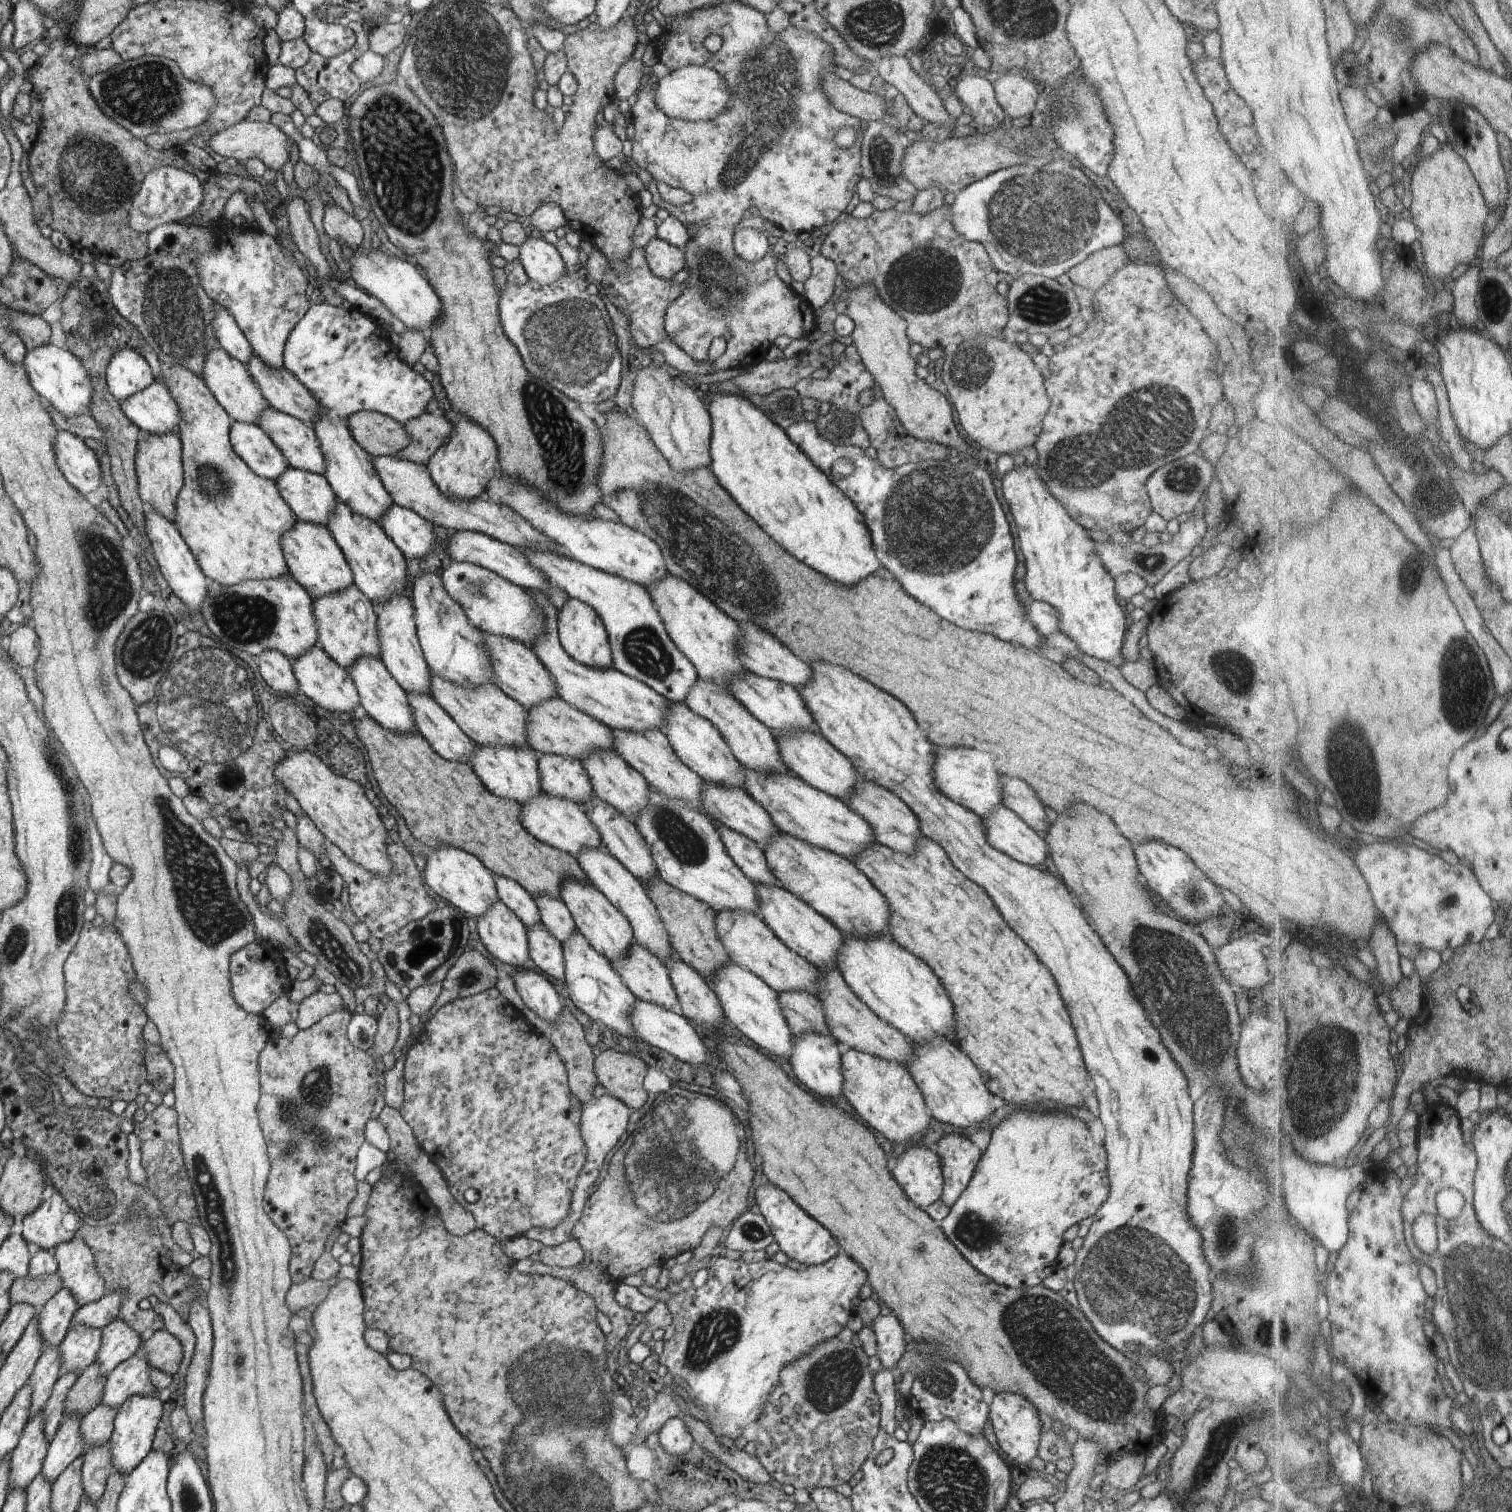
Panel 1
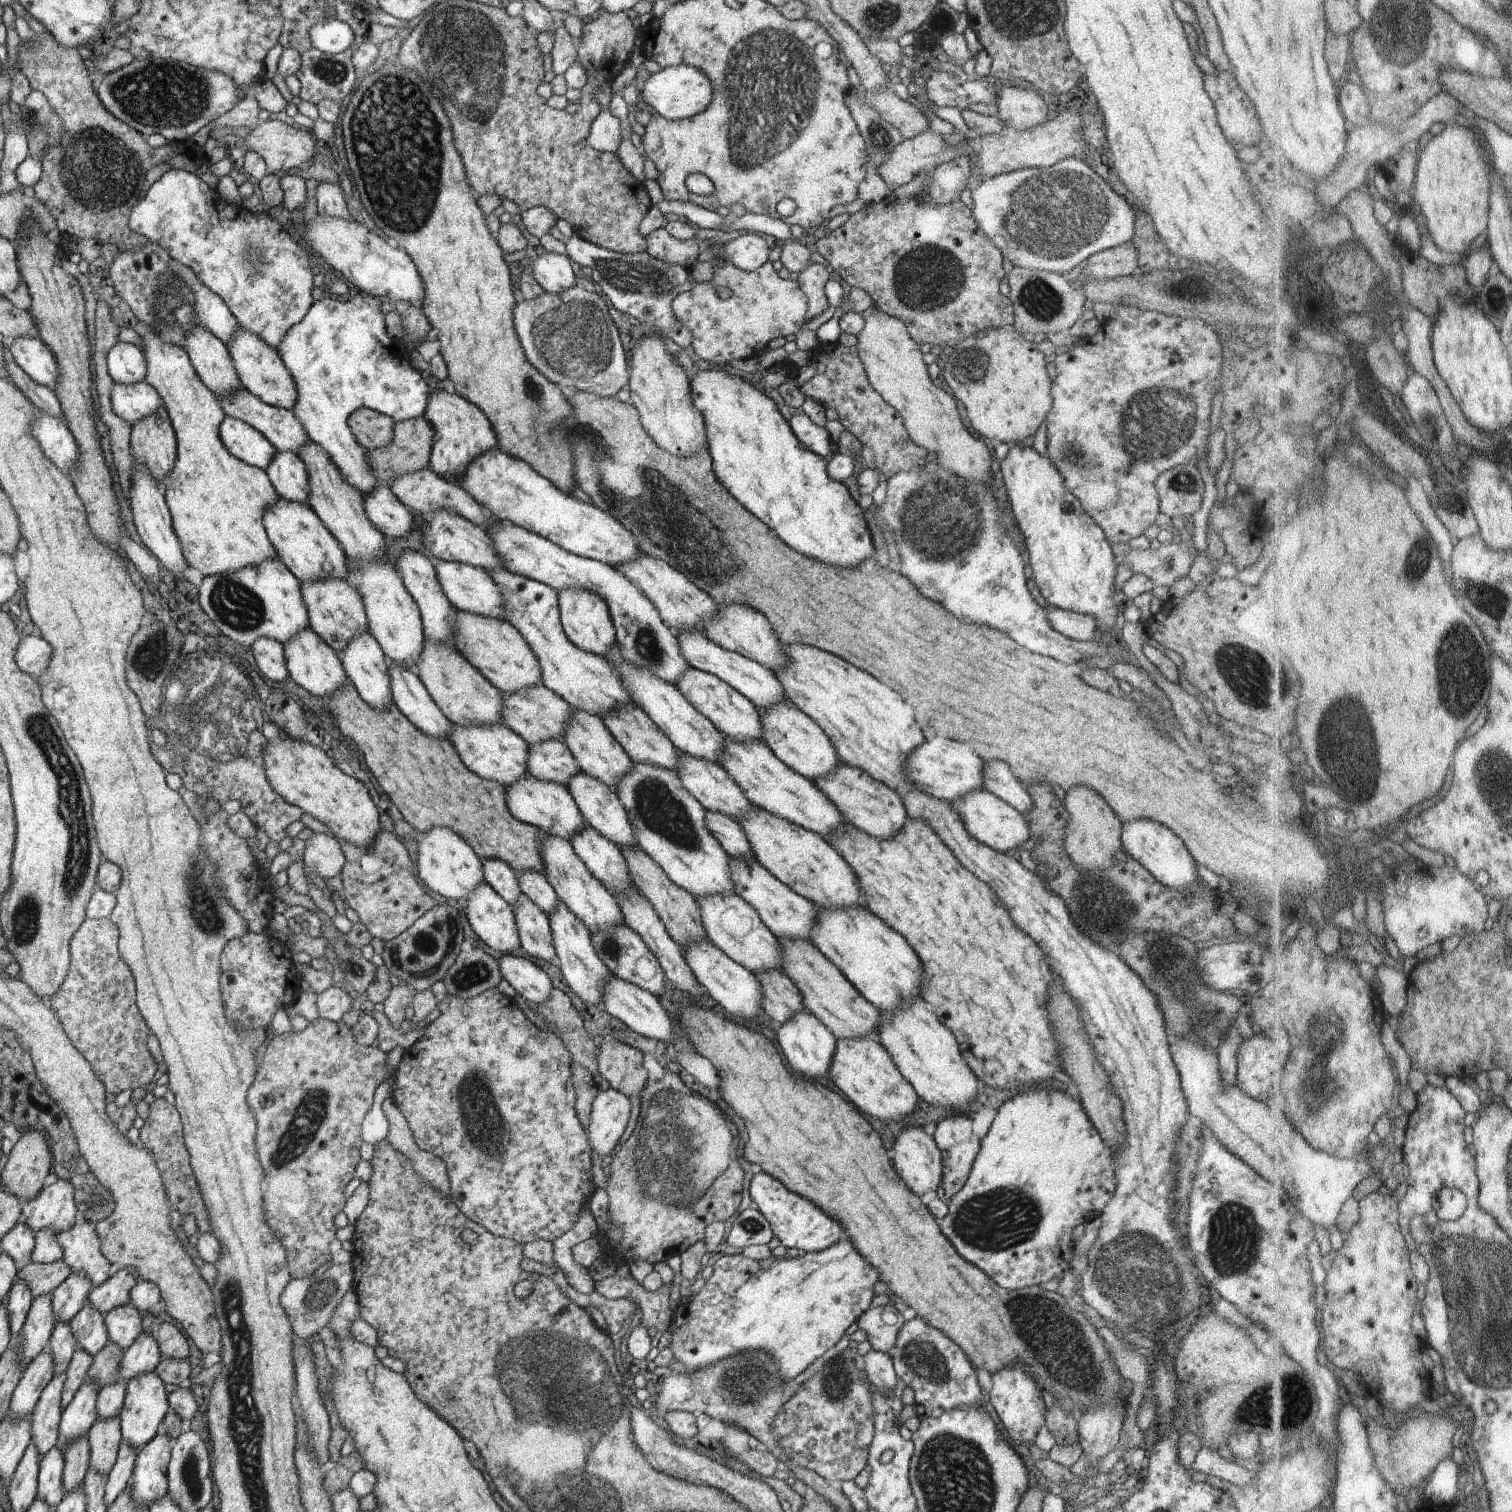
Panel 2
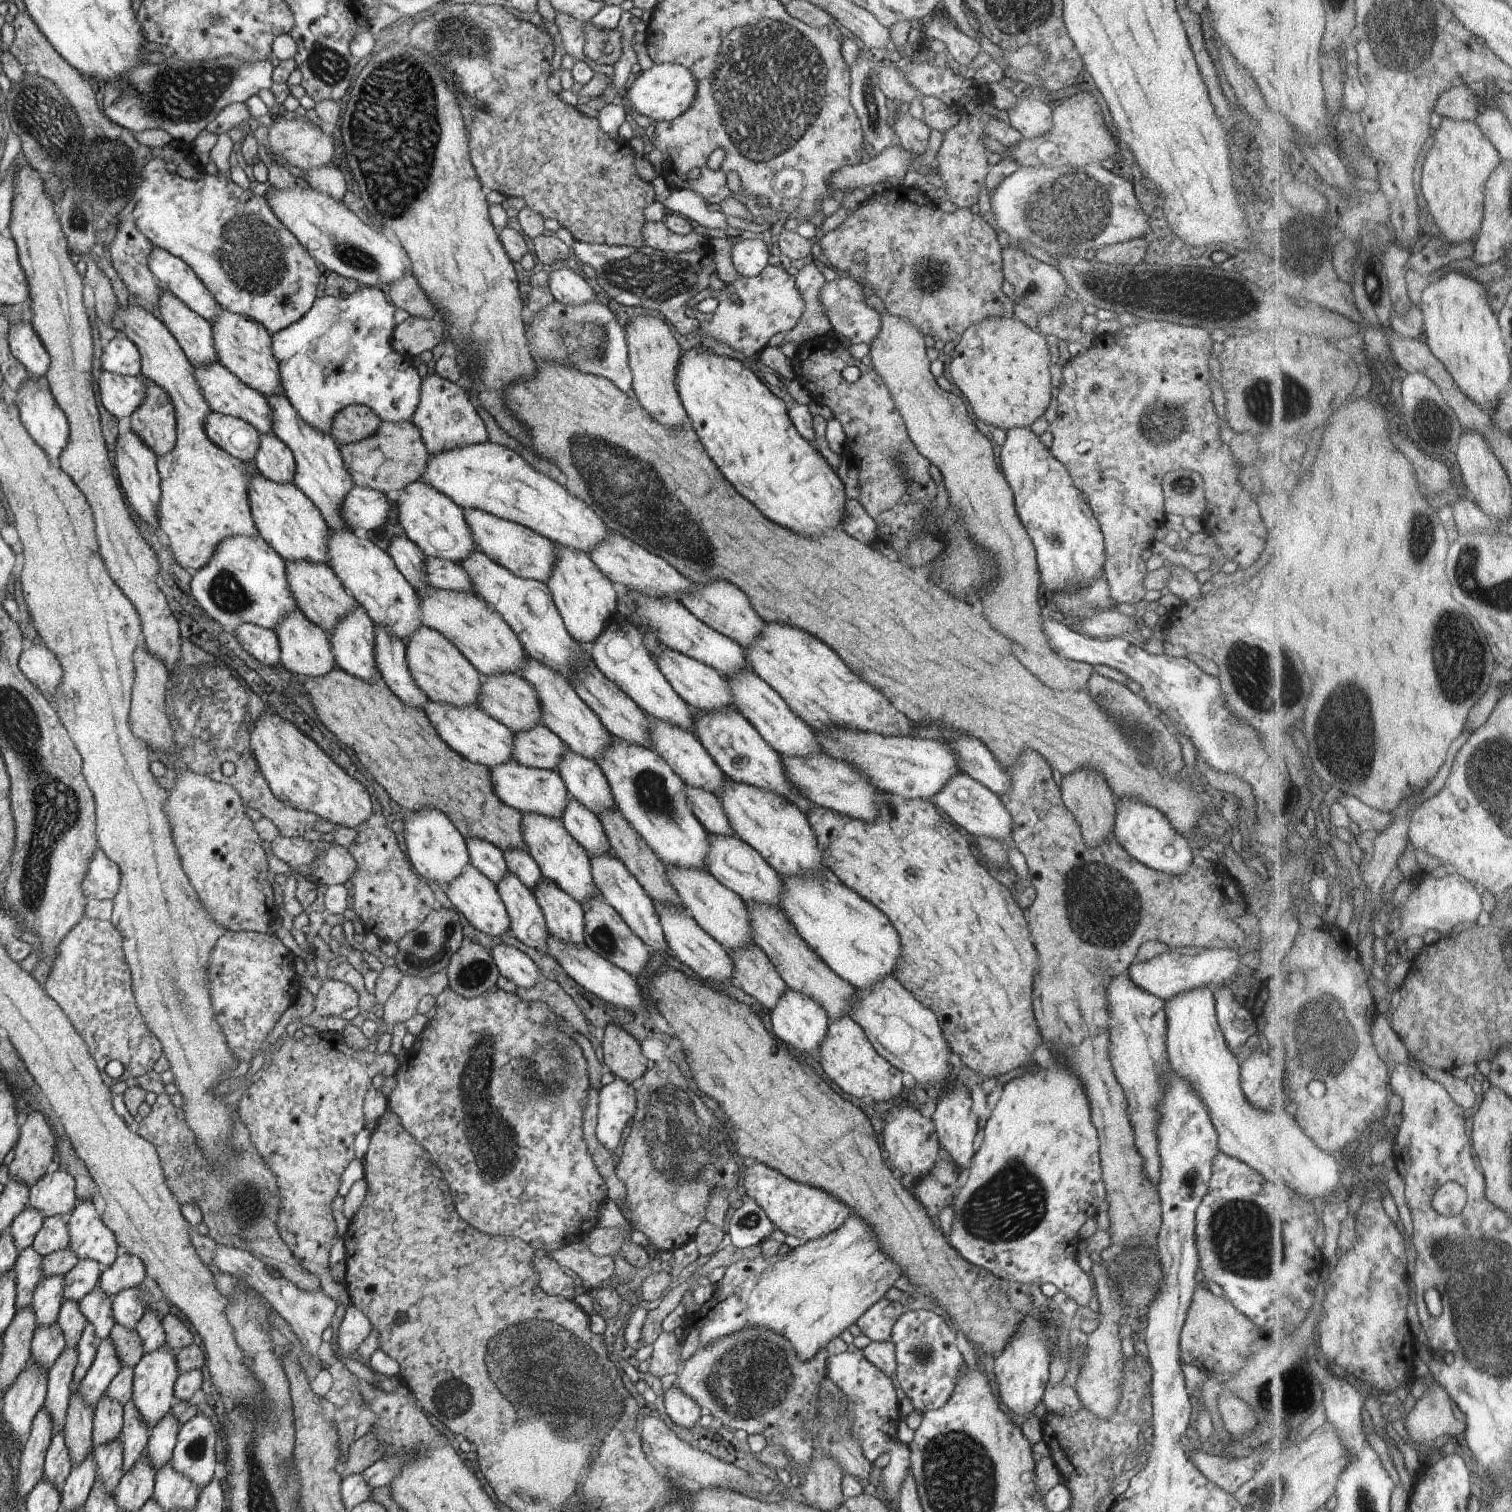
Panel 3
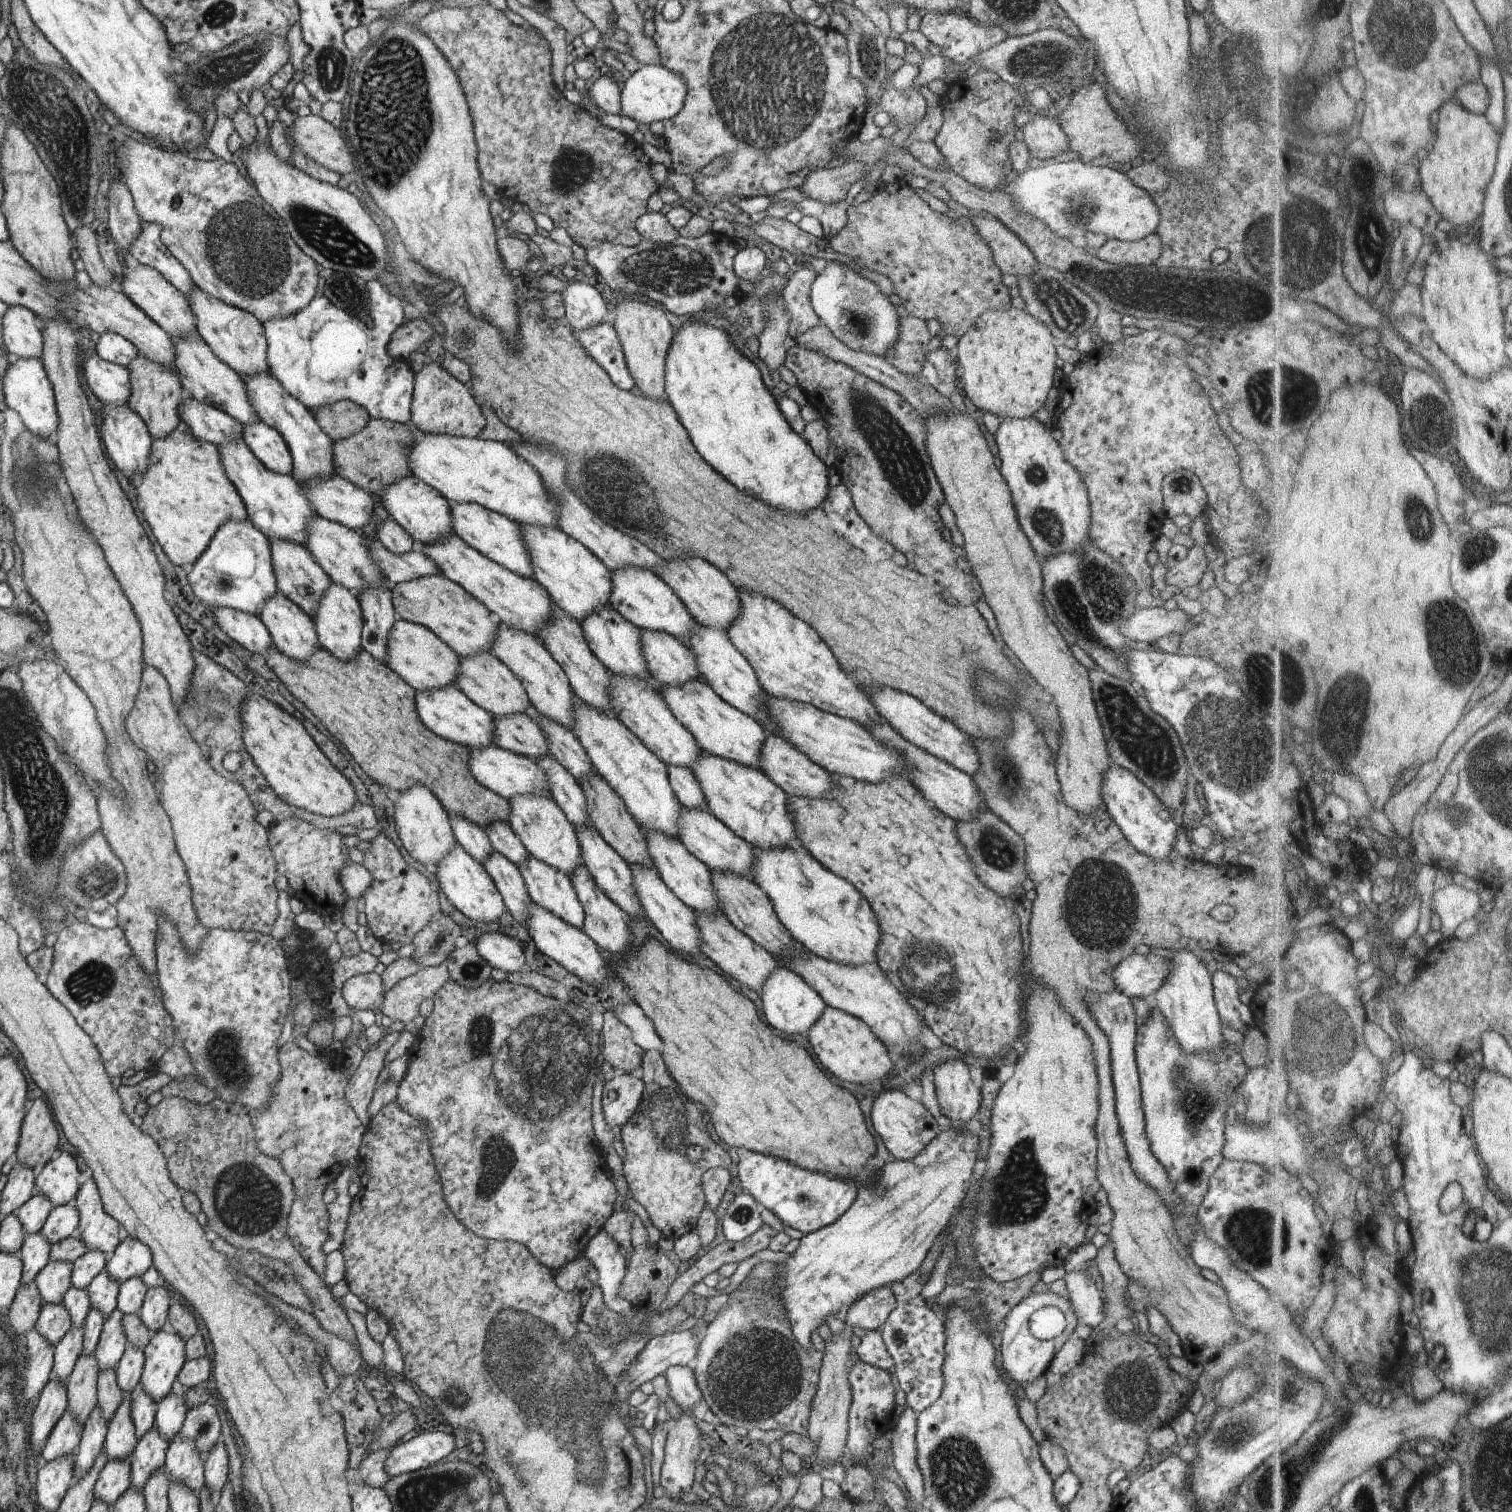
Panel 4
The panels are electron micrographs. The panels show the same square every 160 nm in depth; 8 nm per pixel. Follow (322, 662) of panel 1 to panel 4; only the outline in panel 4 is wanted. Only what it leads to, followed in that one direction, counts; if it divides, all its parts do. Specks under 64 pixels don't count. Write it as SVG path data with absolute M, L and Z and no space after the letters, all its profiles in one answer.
M279 592L265 603L260 618L268 626L273 645L292 660L308 662L320 642L313 618Z

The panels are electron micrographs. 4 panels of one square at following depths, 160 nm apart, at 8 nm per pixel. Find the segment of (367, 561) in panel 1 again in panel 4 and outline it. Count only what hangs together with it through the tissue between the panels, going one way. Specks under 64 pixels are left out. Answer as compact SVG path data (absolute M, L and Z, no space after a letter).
M269 372L243 378L261 421L276 429L284 438L293 458L293 478L301 484L314 480L332 478L336 475L333 460L334 441L321 428L316 416L296 397L286 392L284 386Z

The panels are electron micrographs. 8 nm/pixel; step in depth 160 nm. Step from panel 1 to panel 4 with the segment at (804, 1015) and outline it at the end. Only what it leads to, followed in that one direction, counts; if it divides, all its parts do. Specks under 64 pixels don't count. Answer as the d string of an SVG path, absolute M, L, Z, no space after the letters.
M695 914L696 924L700 928L700 948L706 957L710 958L718 968L742 985L748 986L757 993L762 992L766 978L779 966L777 960L760 944L754 943L748 936L738 931L723 914Z

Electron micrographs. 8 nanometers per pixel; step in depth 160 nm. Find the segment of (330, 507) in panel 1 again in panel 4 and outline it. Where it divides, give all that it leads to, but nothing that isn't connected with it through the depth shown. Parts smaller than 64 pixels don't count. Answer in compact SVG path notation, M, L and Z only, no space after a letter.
M261 420L256 424L246 424L244 441L254 456L270 472L280 475L293 473L293 458L289 452L289 446L276 429Z

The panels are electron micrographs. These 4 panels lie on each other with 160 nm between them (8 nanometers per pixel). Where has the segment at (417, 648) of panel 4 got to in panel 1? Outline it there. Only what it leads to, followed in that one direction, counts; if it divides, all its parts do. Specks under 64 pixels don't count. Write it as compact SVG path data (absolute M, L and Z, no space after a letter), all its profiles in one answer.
M432 671L429 692L474 744L495 747L502 745L528 746L526 709L517 700L502 692L493 682L487 682L477 687L463 687L452 684L451 680L443 679Z

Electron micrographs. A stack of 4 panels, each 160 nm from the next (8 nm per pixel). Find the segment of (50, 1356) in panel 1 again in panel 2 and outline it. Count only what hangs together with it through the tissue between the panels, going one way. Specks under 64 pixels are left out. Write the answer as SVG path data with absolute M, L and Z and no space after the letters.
M58 1321L48 1342L48 1348L55 1362L55 1374L65 1372L77 1347L77 1340L70 1324Z

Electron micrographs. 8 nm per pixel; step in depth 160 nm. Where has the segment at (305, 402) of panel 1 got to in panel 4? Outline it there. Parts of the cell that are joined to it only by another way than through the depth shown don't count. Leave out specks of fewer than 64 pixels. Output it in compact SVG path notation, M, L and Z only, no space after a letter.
M194 287L188 300L193 312L197 314L198 335L229 368L240 374L242 378L258 376L262 372L270 373L269 344L265 336L265 326L253 313L224 304L197 287Z

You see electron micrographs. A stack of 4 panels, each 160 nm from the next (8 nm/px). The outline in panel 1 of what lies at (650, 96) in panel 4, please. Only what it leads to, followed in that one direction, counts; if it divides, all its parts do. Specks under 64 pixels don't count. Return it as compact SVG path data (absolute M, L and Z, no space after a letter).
M688 65L670 71L660 80L654 80L655 103L662 112L673 119L703 121L714 118L727 109L730 100L729 87L719 72L704 65Z

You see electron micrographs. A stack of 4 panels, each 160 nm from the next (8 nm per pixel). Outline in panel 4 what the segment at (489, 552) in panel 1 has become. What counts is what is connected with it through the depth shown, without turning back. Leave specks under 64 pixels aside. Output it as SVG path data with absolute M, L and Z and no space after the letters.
M411 474L393 484L392 487L386 488L382 502L386 512L413 537L413 541L434 546L440 540L446 540L450 534L454 533L452 516L450 516L450 503L437 489L431 488L424 481Z

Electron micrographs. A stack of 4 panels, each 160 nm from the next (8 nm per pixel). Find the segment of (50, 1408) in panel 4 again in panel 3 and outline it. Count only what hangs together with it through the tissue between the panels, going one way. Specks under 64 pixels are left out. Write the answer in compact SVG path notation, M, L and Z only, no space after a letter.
M42 1407L32 1422L30 1436L24 1442L20 1456L18 1481L14 1484L20 1497L26 1498L32 1488L42 1480L43 1465L52 1438L52 1418L46 1408Z

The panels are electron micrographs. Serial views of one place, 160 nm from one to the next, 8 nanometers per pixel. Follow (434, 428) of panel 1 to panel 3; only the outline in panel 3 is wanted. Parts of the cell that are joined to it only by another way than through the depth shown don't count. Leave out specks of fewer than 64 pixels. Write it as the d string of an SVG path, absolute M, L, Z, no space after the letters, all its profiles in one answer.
M412 421L382 422L374 436L356 443L341 444L340 450L355 485L370 486L383 494L391 490L402 490L421 481L431 460L421 429Z

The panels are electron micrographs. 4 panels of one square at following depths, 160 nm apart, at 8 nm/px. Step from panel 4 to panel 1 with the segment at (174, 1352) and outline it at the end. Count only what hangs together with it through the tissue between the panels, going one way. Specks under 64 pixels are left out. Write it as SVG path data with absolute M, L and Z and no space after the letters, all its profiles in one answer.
M158 1394L134 1395L119 1406L110 1440L114 1470L127 1475L145 1459L152 1448L152 1440L154 1440L160 1416L162 1416L162 1402Z

